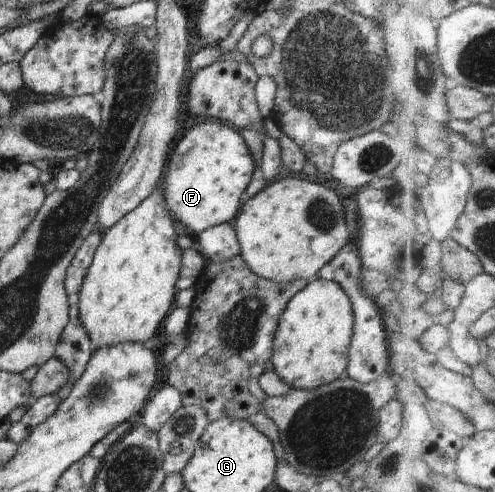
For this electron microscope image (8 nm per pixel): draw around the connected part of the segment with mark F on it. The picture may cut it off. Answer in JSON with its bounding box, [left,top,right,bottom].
[161,119,255,236]

